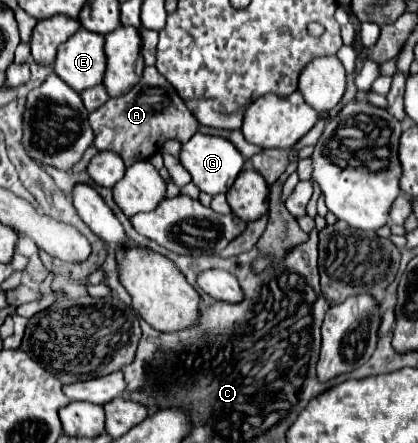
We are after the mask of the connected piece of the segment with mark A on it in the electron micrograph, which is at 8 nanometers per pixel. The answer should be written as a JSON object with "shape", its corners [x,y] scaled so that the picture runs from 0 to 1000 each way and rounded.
{"shape":[[[368,149],[344,153],[335,185],[306,212],[263,221],[254,235],[225,248],[211,271],[225,293],[220,330],[230,339],[268,339],[287,348],[301,375],[359,357],[359,334],[378,334],[388,321],[402,316],[392,307],[397,289],[445,289],[445,316],[455,316],[455,302],[474,298],[478,284],[435,230],[435,221],[407,194],[407,185],[397,185],[397,176],[388,176]]]}

